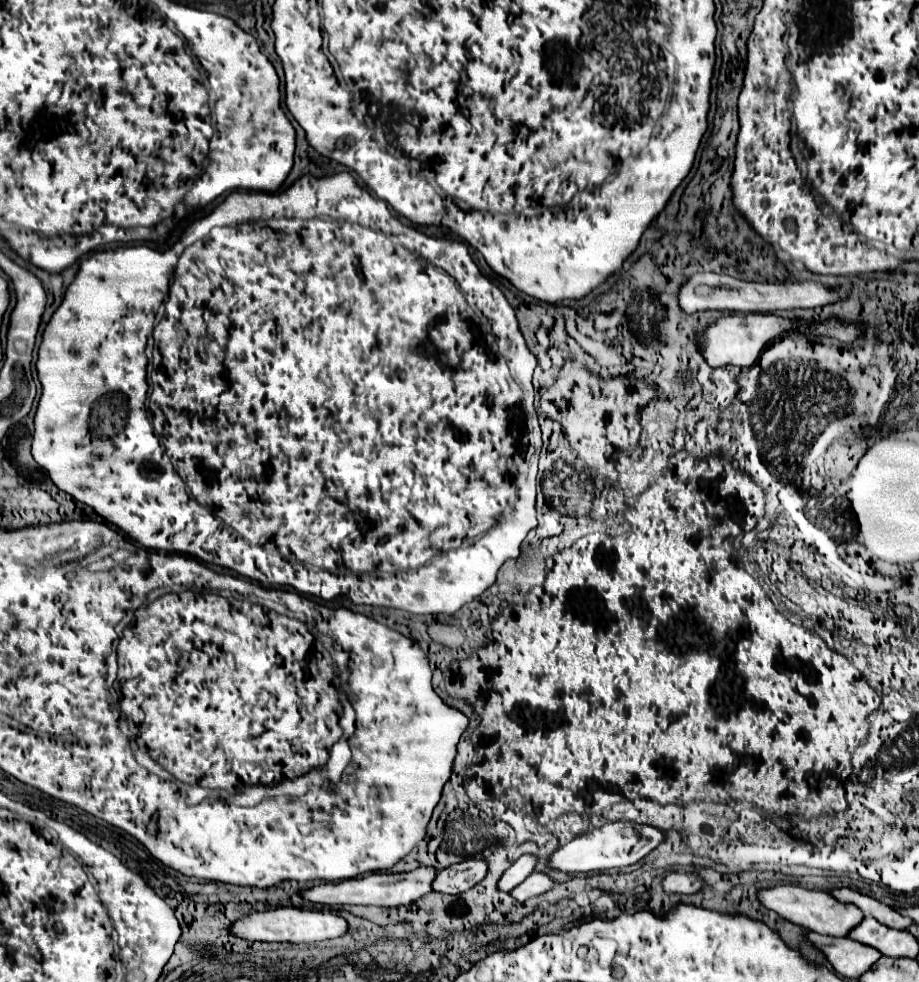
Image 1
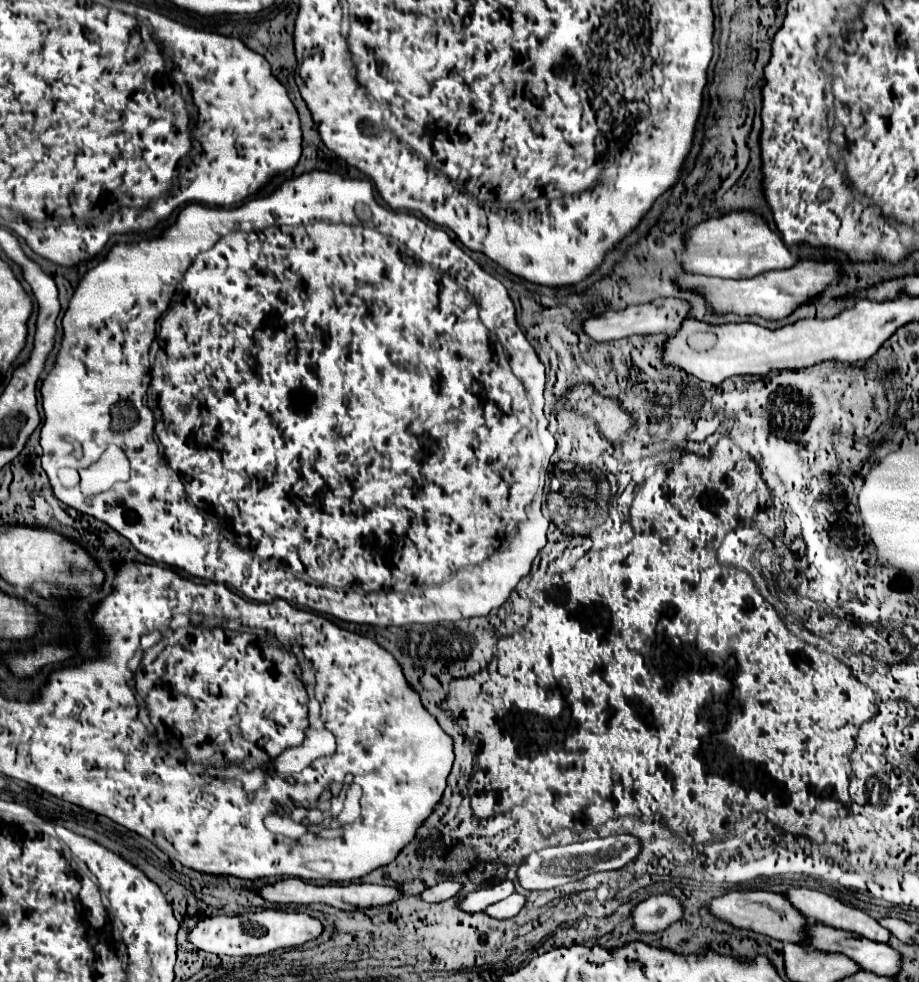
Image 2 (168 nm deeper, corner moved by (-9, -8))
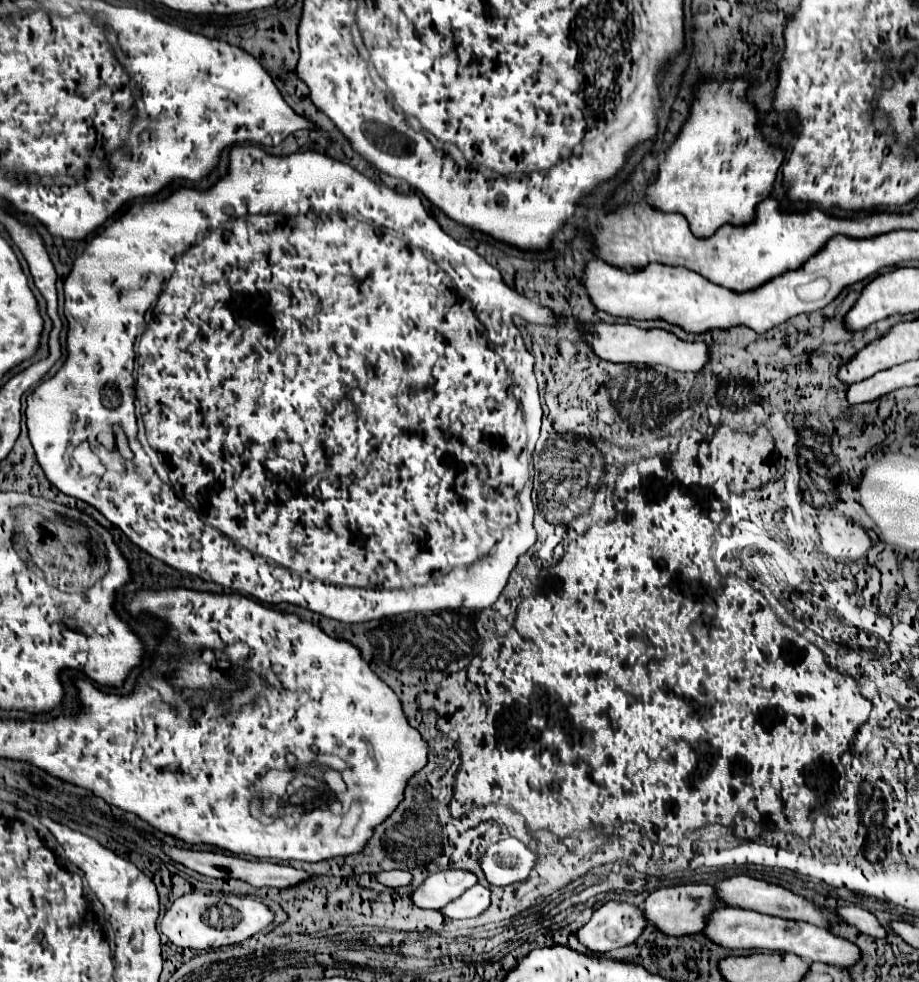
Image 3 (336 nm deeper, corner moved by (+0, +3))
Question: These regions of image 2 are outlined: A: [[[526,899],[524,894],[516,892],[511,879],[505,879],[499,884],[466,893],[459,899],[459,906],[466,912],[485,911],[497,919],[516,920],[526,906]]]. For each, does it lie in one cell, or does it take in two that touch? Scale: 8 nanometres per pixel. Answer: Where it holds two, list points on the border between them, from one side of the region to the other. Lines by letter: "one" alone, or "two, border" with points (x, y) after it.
A: two, border (515, 892), (492, 903), (484, 910)

